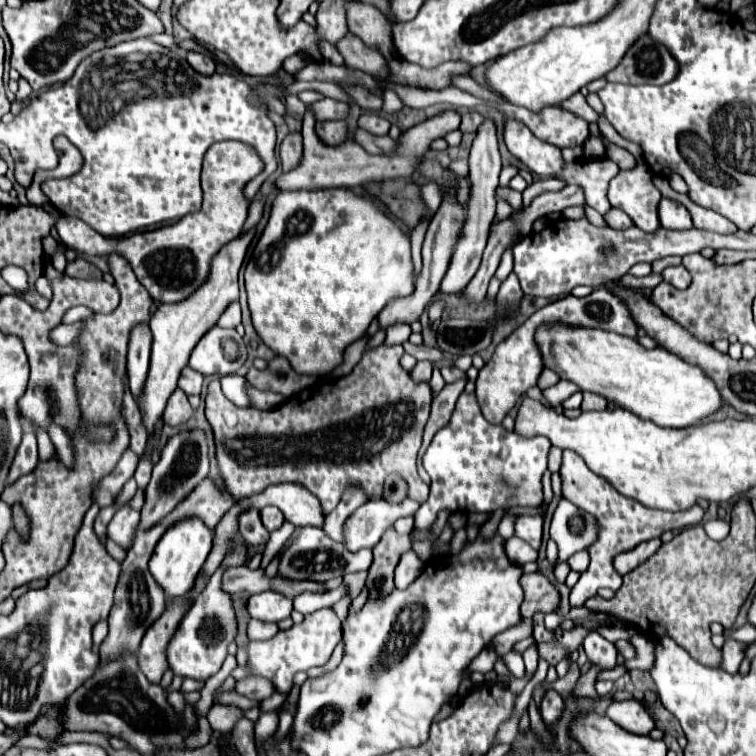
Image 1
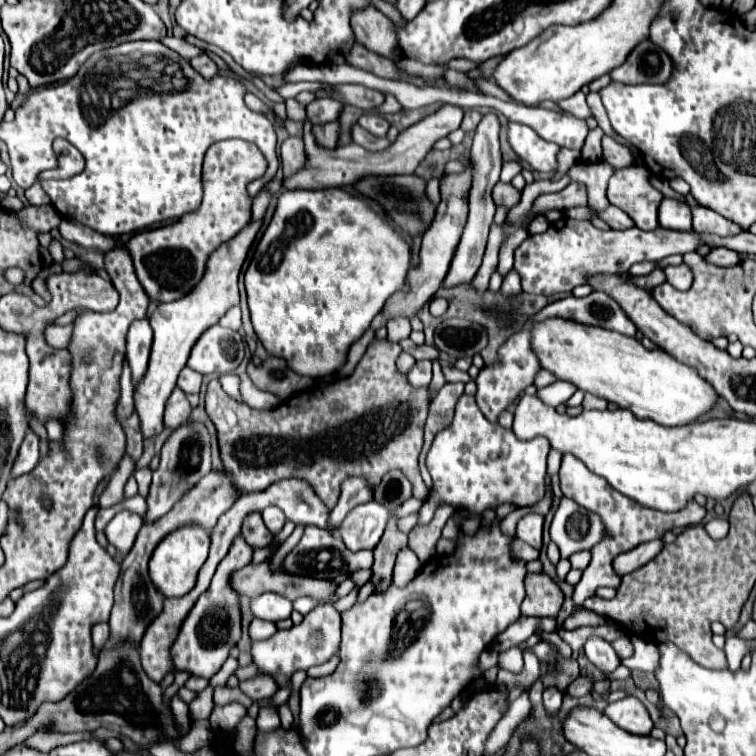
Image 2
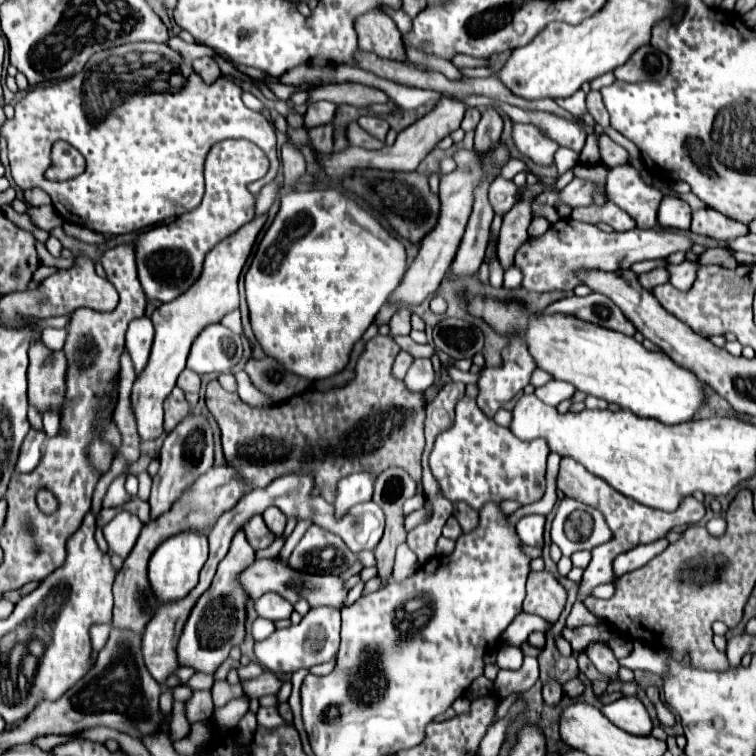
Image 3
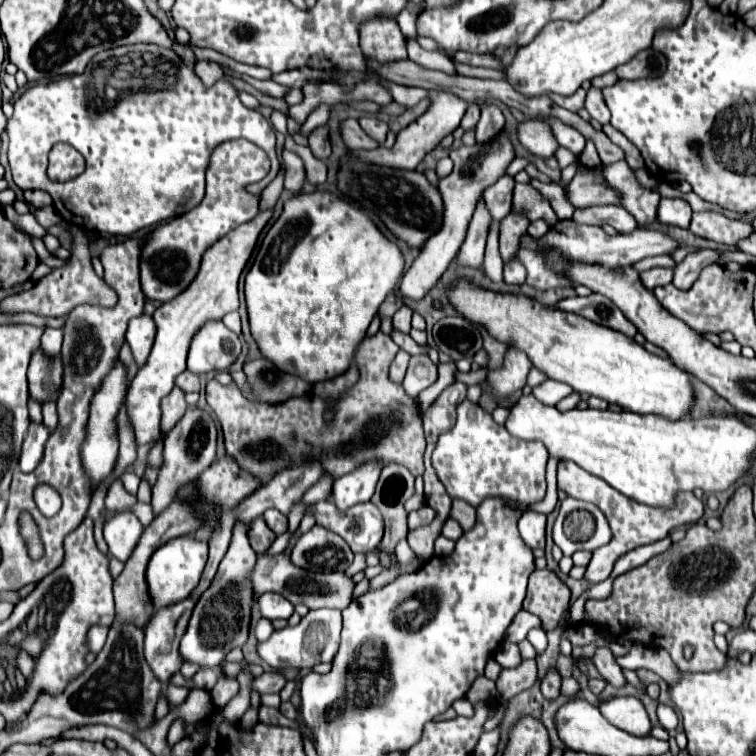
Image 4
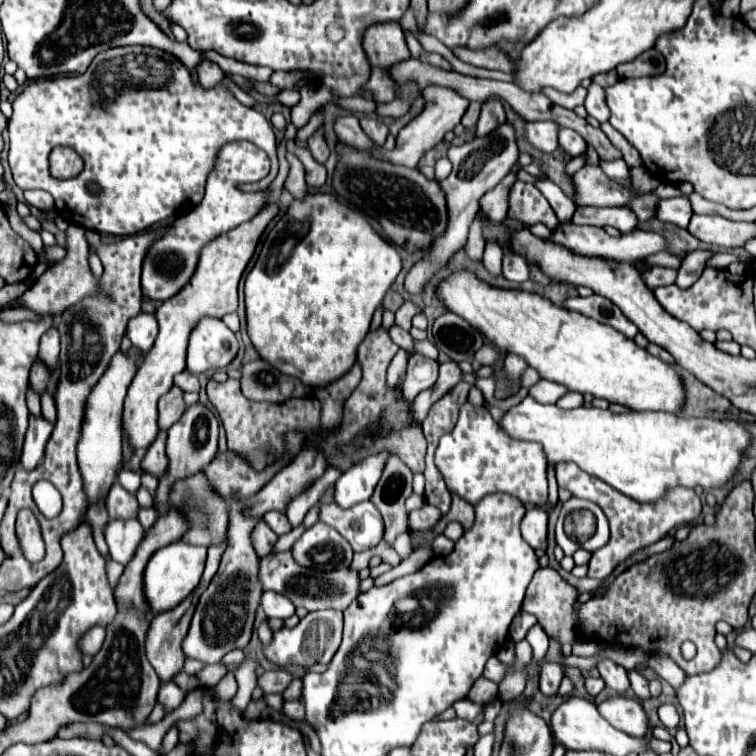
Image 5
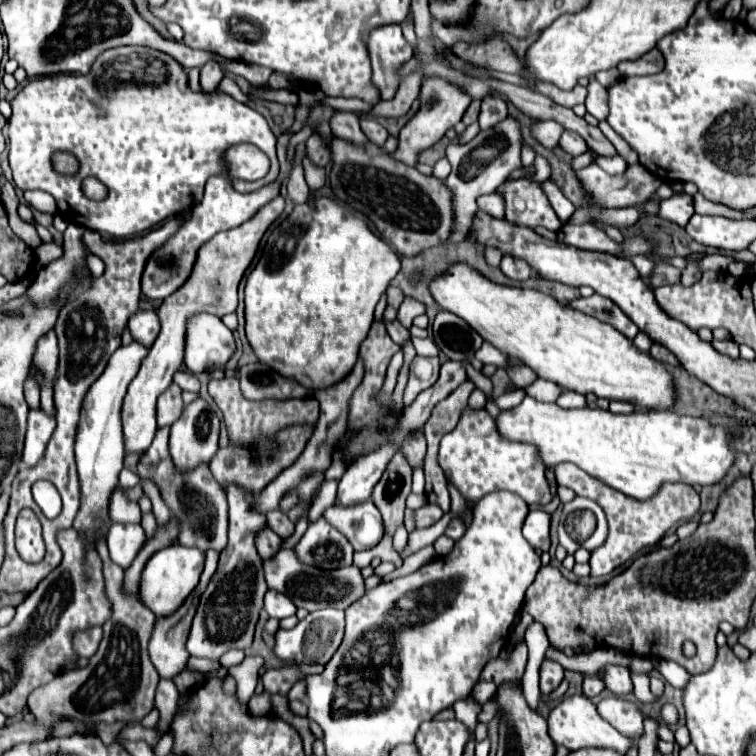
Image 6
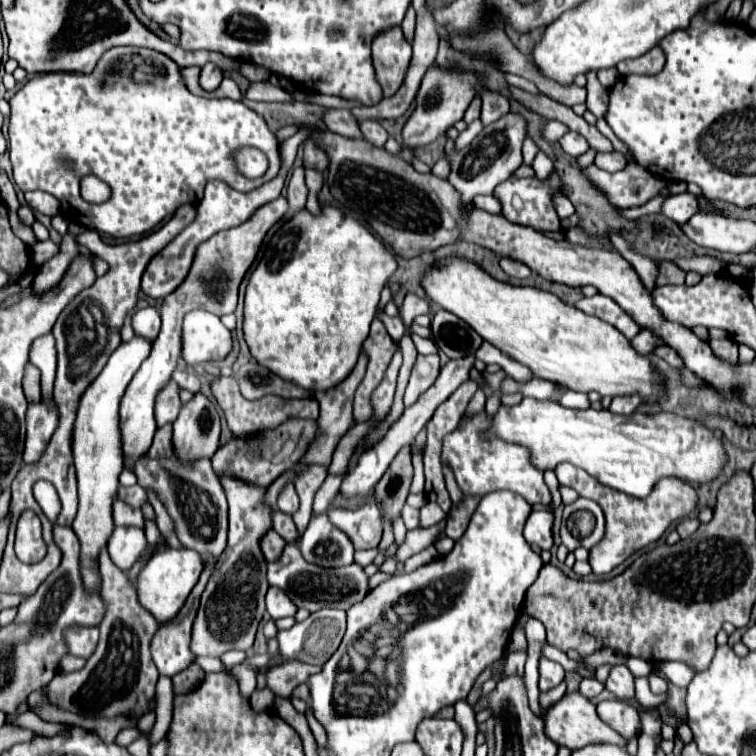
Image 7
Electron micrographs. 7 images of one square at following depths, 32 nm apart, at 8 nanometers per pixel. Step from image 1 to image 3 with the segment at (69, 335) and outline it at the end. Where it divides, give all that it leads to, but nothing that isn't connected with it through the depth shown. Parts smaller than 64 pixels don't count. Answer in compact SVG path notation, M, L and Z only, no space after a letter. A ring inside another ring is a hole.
M48 326L48 328L42 330L42 340L52 350L62 350L64 348L64 342L66 342L66 336L68 336L68 330L66 328L50 328Z

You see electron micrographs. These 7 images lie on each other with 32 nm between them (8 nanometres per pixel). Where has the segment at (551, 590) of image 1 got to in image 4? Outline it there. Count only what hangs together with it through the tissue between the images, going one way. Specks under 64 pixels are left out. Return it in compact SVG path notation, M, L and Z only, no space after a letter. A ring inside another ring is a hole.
M534 570L528 580L524 610L536 614L546 630L556 628L560 616L566 616L570 590L550 570Z

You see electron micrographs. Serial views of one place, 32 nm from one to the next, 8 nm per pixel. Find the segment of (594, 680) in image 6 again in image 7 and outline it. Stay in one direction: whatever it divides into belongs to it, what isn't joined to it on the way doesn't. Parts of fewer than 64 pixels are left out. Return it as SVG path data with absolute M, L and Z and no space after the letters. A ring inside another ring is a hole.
M584 678L580 684L580 694L586 698L594 698L604 690L604 684L598 682L596 678Z

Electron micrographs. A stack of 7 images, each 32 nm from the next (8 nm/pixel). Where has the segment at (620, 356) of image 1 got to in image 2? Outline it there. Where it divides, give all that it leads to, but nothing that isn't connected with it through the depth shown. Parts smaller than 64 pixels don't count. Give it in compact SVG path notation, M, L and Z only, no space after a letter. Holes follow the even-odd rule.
M544 320L532 328L532 348L540 354L540 366L556 374L558 380L572 382L578 390L606 398L660 426L692 424L718 402L714 386L696 368L672 360L660 348L646 350L636 338L612 330L572 324L570 320Z

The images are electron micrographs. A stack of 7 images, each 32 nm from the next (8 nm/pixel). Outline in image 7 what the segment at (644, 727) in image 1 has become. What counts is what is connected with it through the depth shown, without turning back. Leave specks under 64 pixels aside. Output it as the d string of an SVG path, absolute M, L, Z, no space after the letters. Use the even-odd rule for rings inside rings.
M602 700L596 706L596 712L606 724L610 724L624 738L640 736L640 730L642 730L640 712L630 702L626 702L626 700Z

